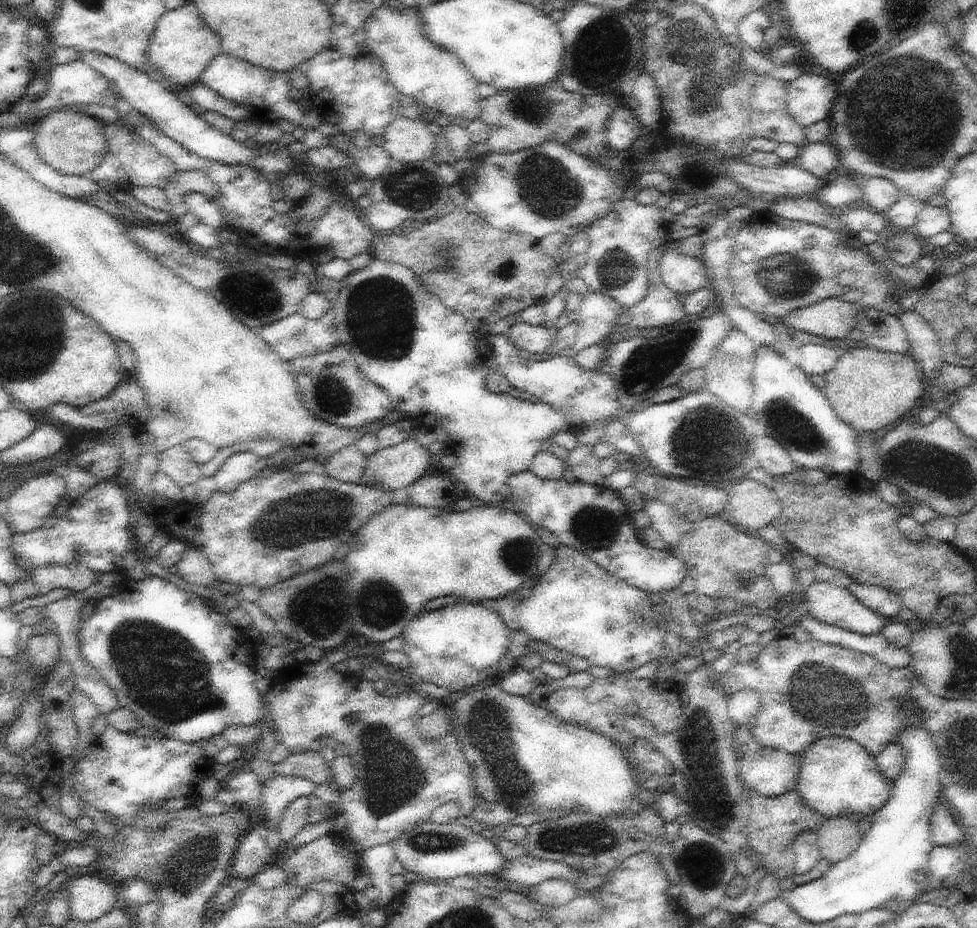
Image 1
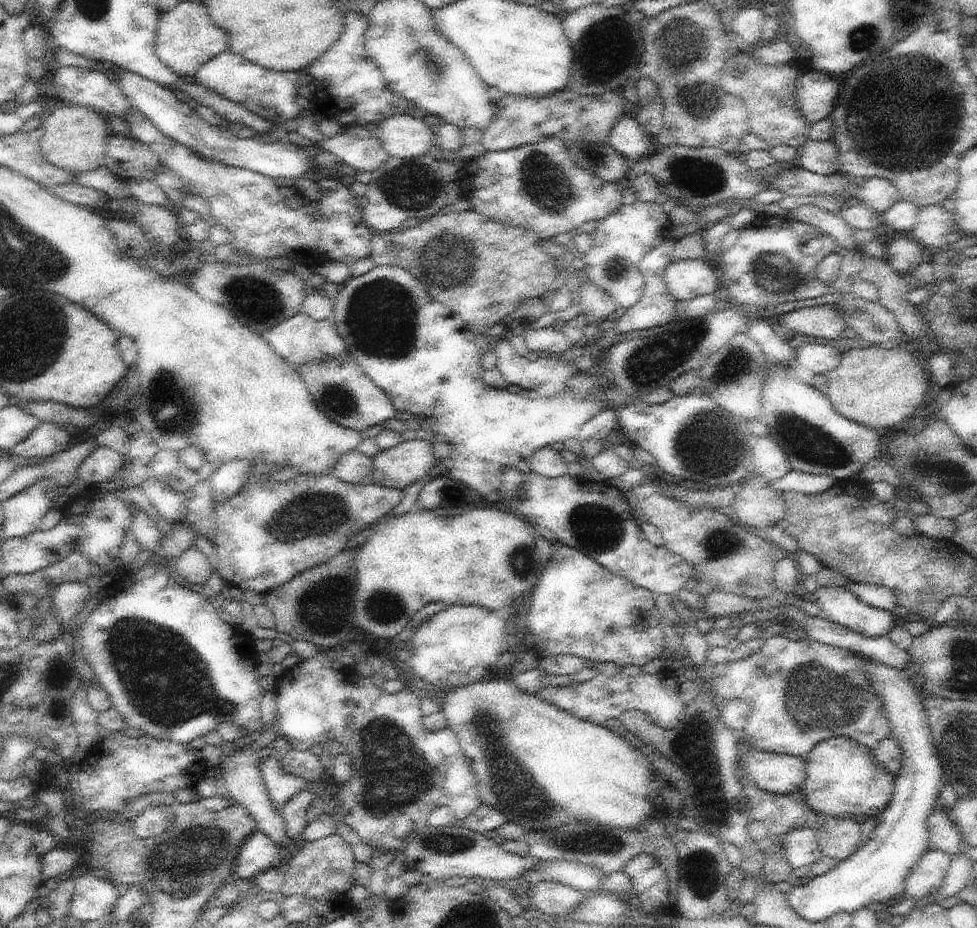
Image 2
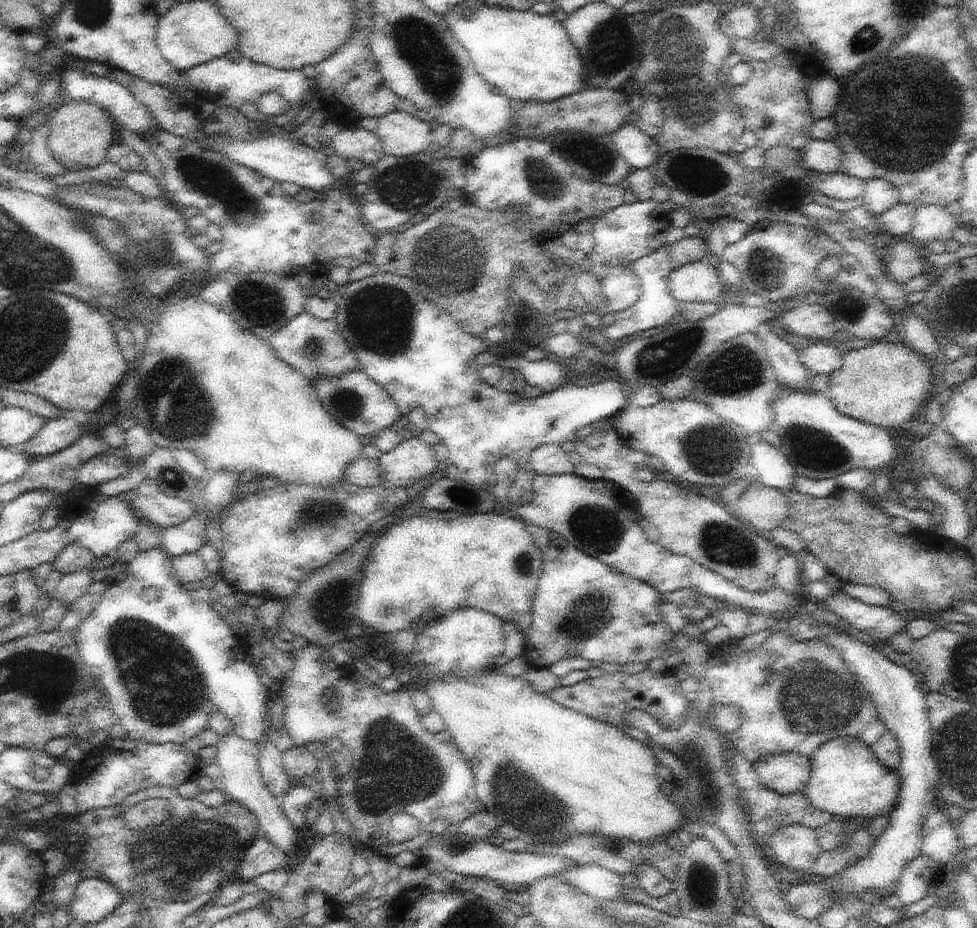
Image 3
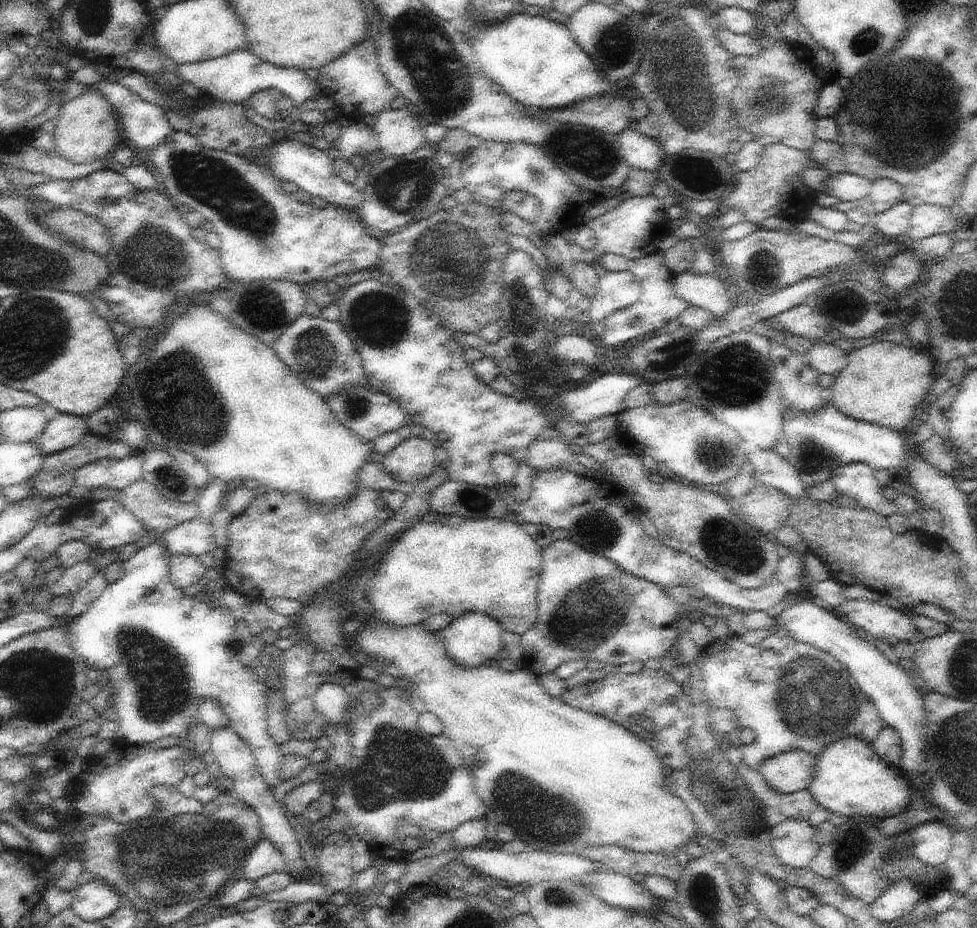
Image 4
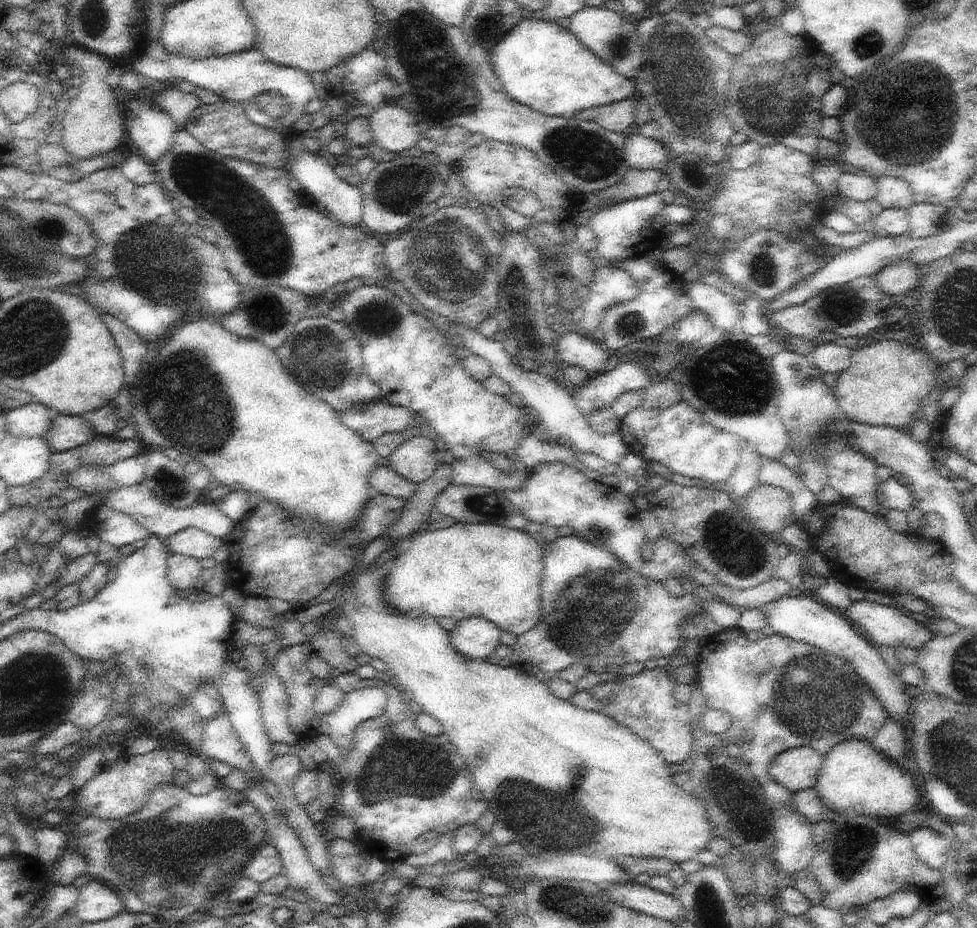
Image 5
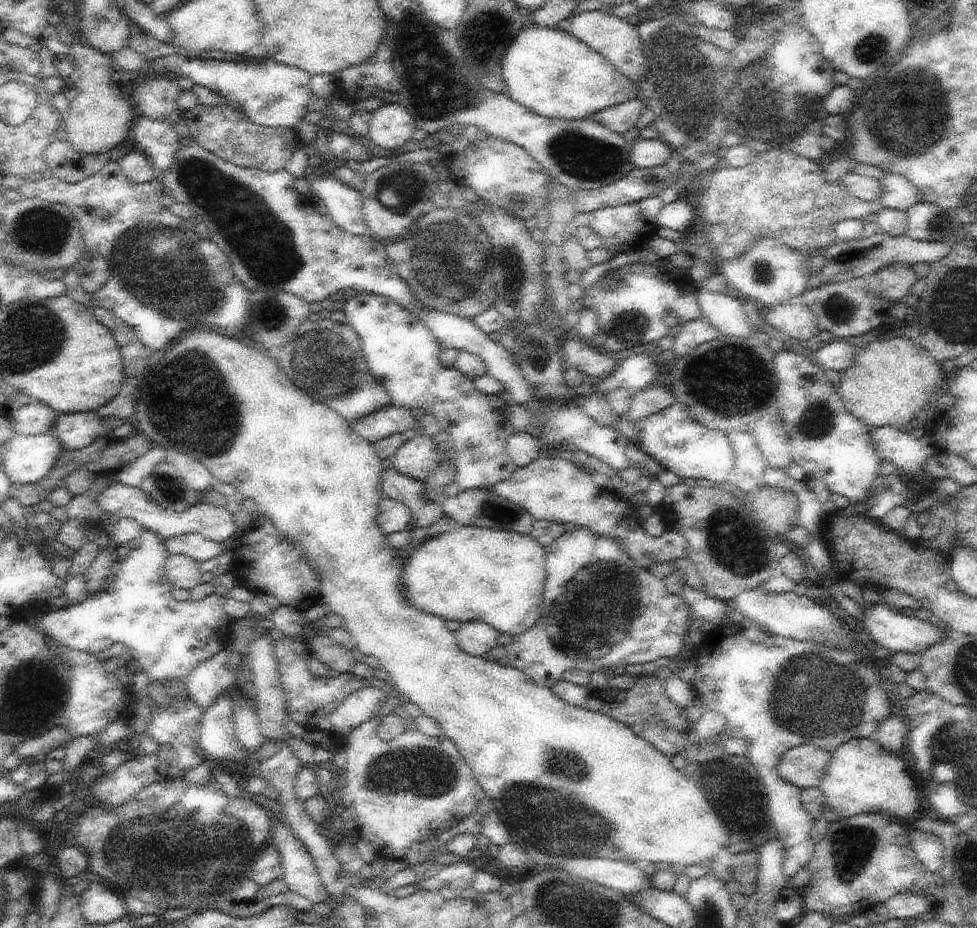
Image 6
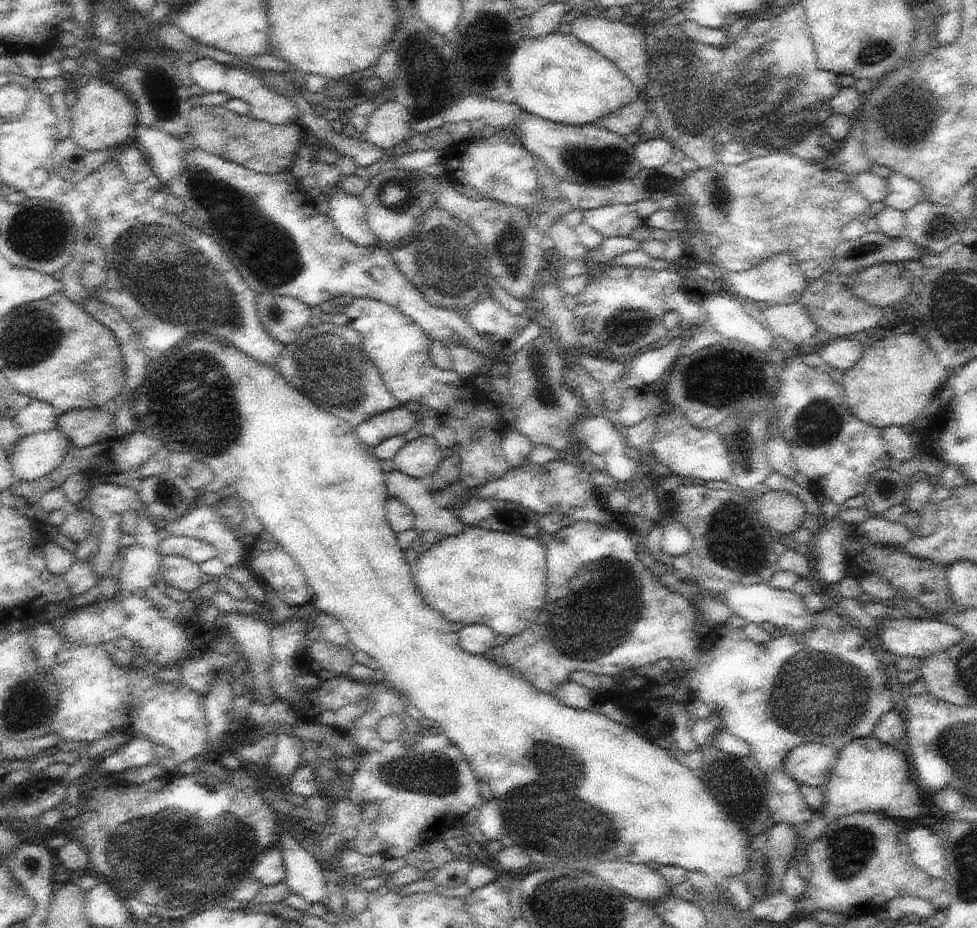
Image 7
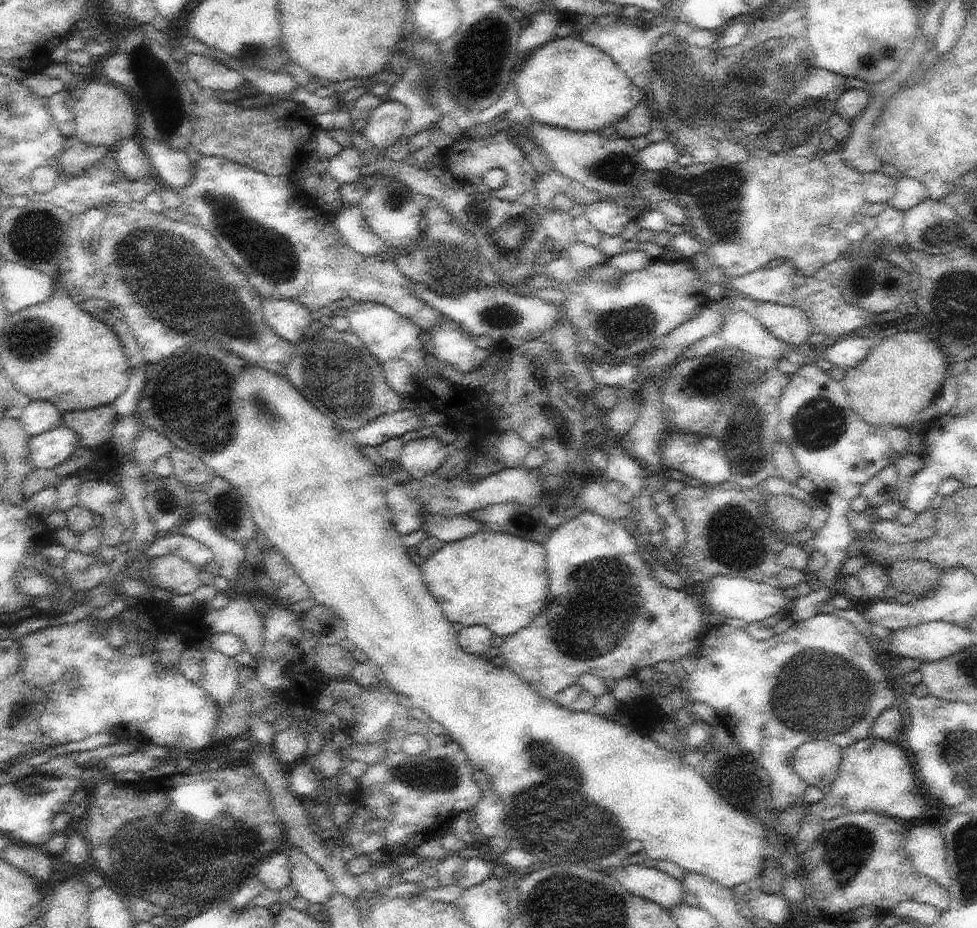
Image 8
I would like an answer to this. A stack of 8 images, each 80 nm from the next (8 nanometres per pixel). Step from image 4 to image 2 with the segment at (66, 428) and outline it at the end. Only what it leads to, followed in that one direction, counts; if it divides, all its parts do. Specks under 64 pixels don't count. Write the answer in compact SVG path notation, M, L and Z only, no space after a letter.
M44 421L26 440L16 444L8 452L22 462L48 461L69 446L70 434L63 427Z

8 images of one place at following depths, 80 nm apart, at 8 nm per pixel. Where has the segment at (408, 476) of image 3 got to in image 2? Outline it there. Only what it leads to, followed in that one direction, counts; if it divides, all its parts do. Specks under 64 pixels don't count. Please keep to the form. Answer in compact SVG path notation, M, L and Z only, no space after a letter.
M415 439L381 450L373 458L370 482L404 491L432 470L437 462L432 449L429 441Z

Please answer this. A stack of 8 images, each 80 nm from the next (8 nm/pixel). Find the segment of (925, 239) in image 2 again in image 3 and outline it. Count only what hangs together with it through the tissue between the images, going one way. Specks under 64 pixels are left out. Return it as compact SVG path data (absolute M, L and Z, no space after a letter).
M922 205L915 212L915 221L911 235L919 245L941 242L952 239L952 234L961 226L958 216L950 213L950 207L938 205Z

